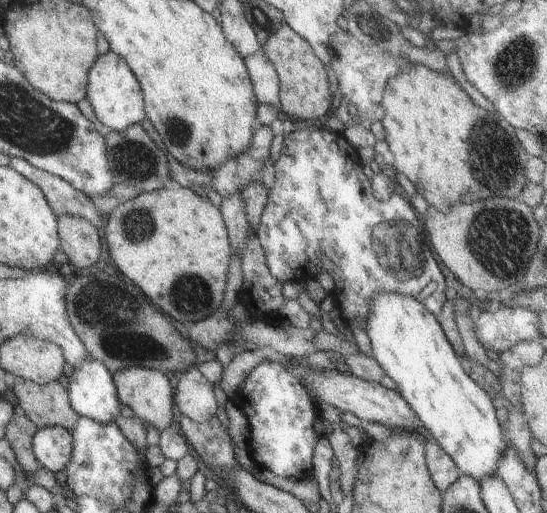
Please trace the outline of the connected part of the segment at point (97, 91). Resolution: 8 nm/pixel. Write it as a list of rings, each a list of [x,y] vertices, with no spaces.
[[[109,50],[98,55],[88,73],[87,101],[91,103],[95,117],[110,131],[123,131],[131,125],[140,124],[146,118],[141,85],[129,65]]]

